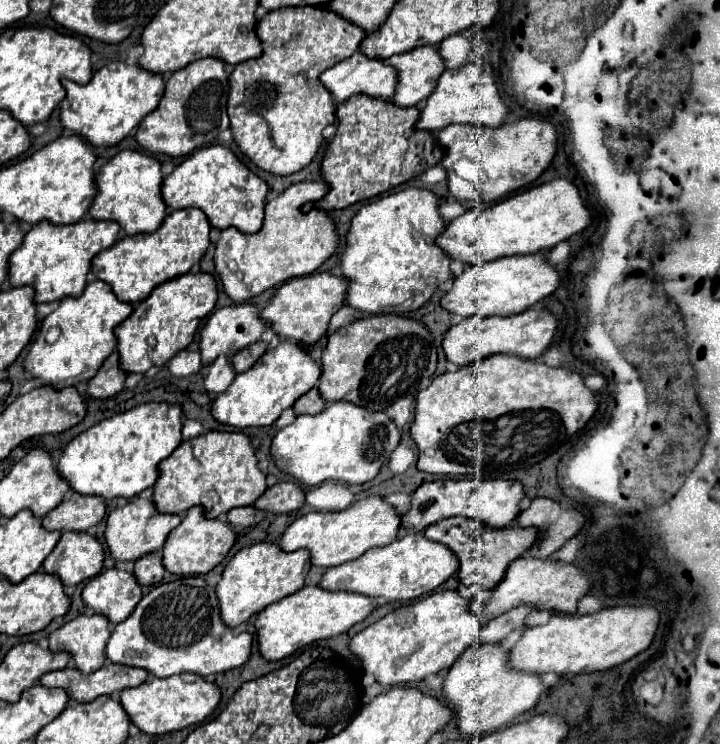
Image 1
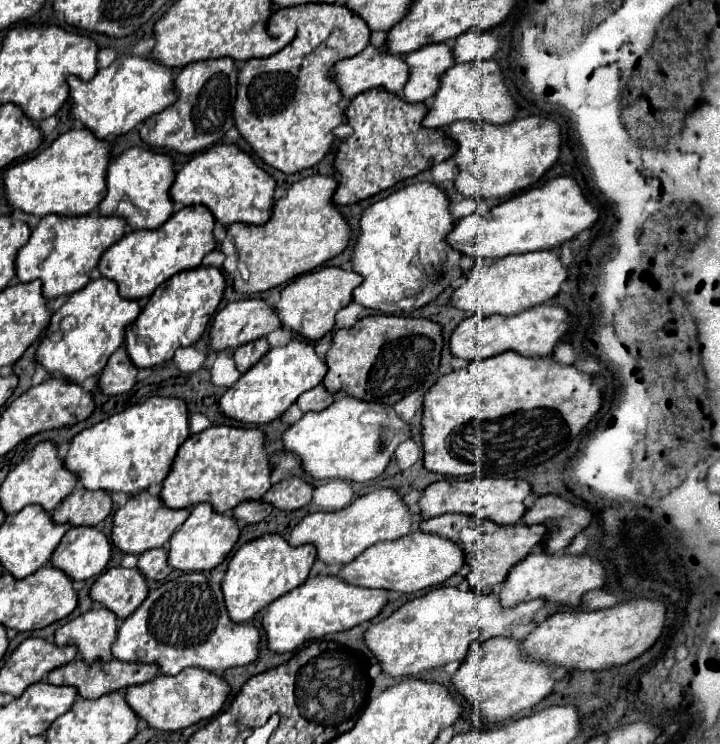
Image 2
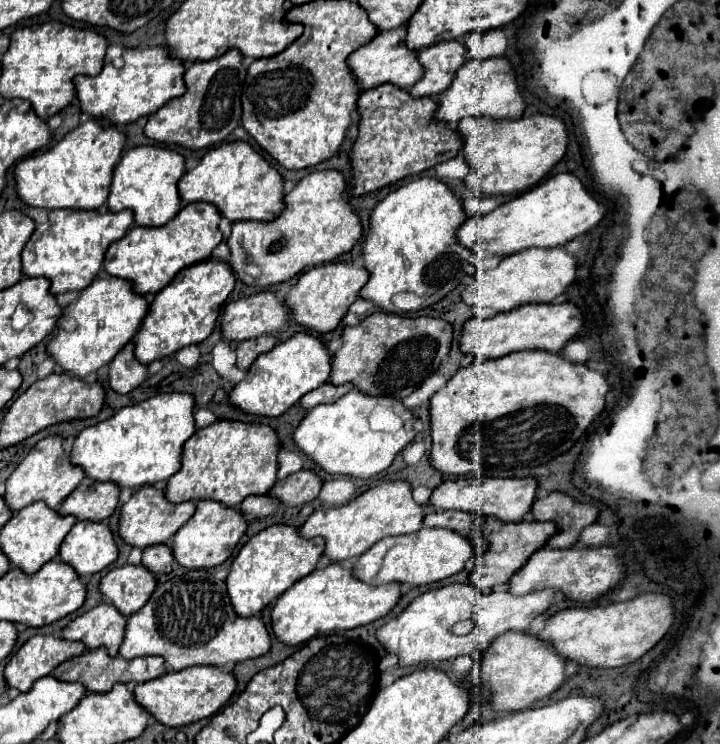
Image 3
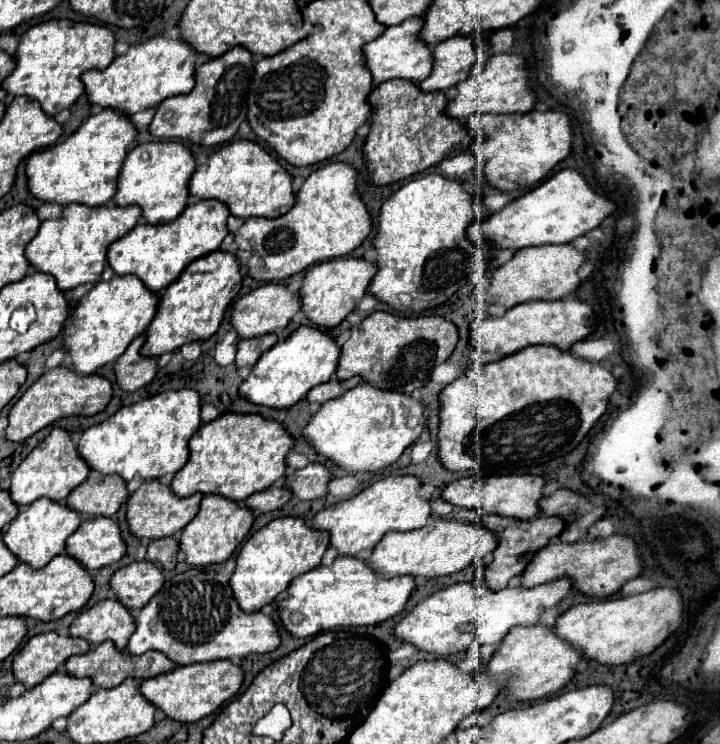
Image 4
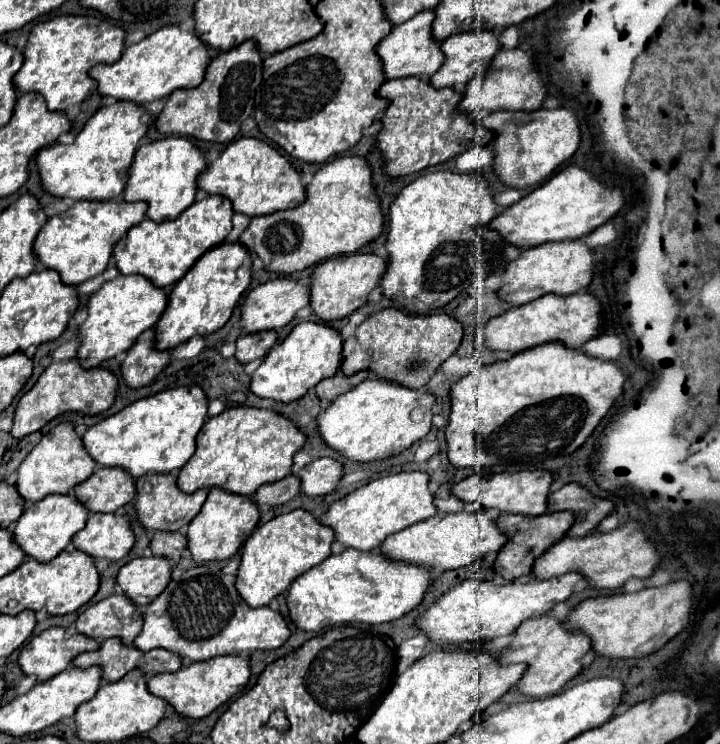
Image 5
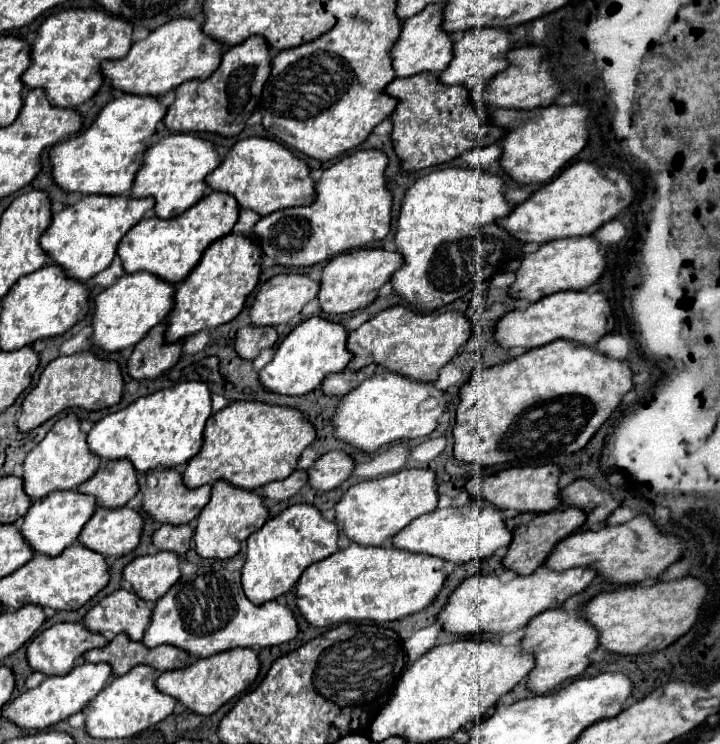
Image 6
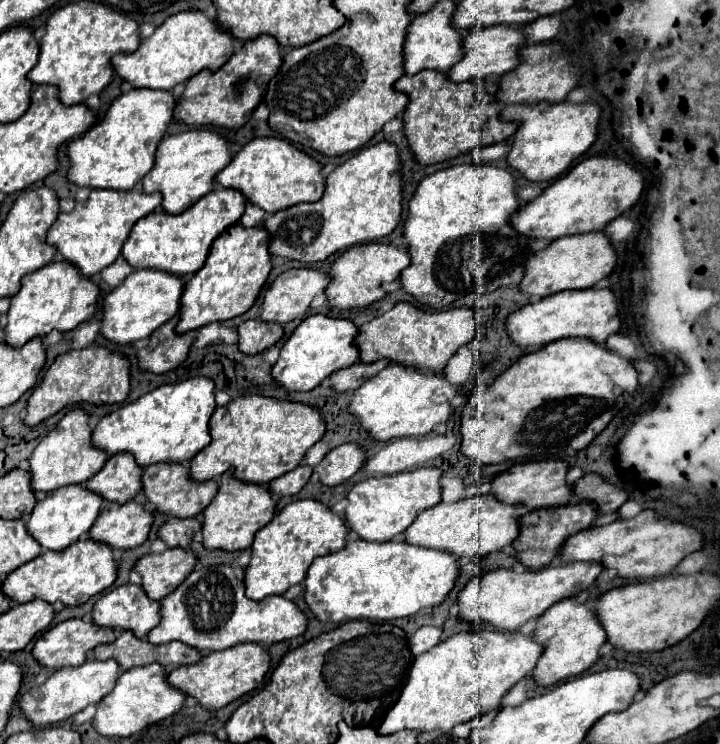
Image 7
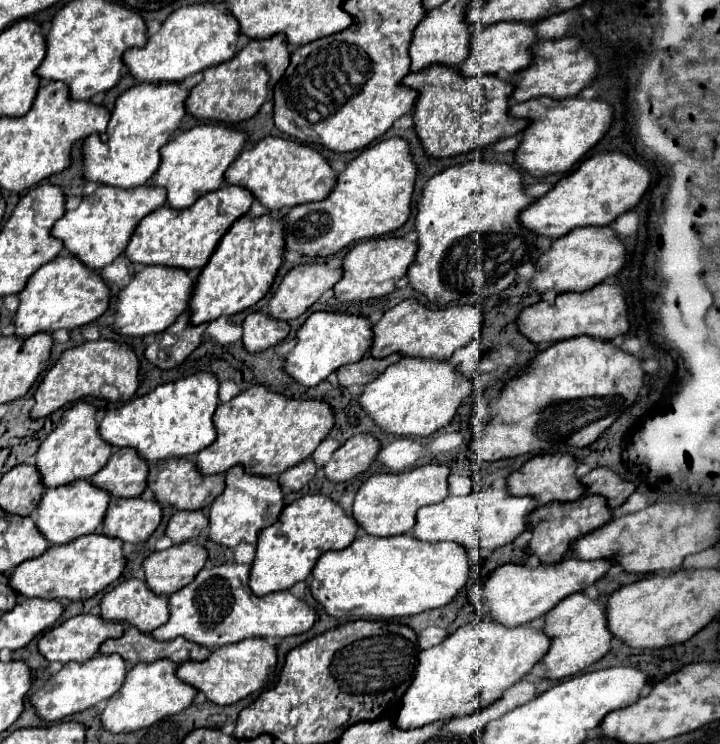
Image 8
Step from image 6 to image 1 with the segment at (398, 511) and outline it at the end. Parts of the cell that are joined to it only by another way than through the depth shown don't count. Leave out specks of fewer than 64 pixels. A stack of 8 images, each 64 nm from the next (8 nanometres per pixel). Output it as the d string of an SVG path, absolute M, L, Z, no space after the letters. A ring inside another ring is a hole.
M372 494L340 512L310 512L296 518L282 534L280 546L288 552L306 548L312 554L312 564L330 568L356 560L374 546L394 542L400 534L400 528L402 528L402 514L386 498Z

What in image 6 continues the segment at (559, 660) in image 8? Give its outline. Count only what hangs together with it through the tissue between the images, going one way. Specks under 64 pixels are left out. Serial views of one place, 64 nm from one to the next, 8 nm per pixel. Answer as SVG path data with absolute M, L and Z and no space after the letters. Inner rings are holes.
M554 608L554 610L546 610L542 614L538 614L536 618L532 618L528 622L528 630L522 638L522 648L534 652L536 656L536 666L534 670L528 674L528 688L536 694L546 694L552 692L554 688L558 688L560 684L564 684L566 680L572 680L576 676L580 676L588 666L590 666L590 654L598 648L598 632L594 630L592 624L588 624L588 620L584 620L582 610L576 612L568 612L566 608Z

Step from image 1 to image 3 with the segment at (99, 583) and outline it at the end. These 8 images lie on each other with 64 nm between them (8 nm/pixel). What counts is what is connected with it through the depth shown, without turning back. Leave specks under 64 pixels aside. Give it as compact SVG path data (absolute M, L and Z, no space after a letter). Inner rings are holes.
M128 564L122 568L110 570L100 584L100 592L124 614L130 616L138 612L152 592L156 590L158 582L154 572L146 570L142 564Z

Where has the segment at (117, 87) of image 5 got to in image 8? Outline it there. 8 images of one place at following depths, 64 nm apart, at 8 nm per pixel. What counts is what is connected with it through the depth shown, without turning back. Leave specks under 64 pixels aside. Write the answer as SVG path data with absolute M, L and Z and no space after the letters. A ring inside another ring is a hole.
M210 2L182 6L168 16L168 20L154 36L148 38L146 46L126 50L124 64L140 82L184 80L204 68L230 60L236 54L238 38L240 38L240 24L230 12L218 10Z

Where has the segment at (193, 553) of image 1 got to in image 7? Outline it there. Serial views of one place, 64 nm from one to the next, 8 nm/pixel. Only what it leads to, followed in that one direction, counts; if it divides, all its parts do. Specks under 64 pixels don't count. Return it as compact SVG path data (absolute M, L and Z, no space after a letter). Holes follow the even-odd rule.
M226 472L220 476L220 490L210 506L204 510L204 546L206 548L222 548L228 552L250 548L254 532L272 522L276 512L274 494L266 484L252 484L238 480L234 472Z

